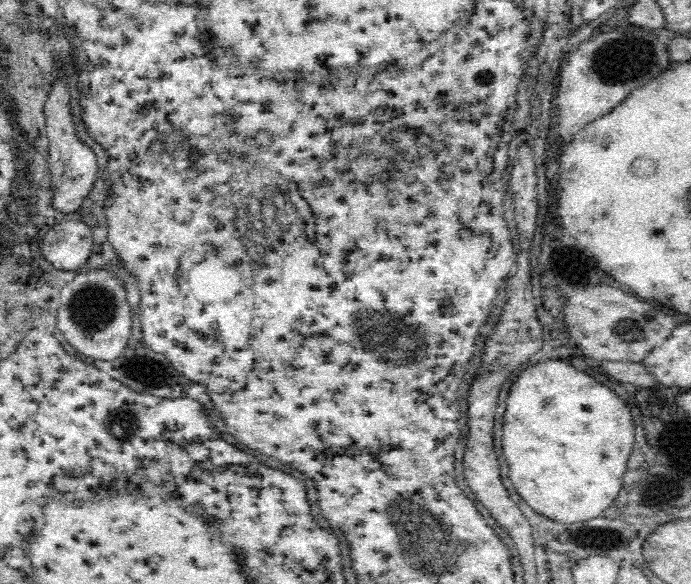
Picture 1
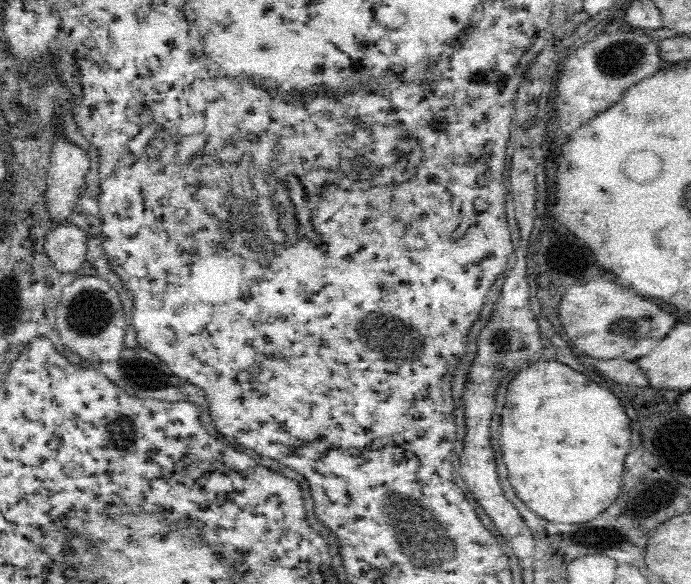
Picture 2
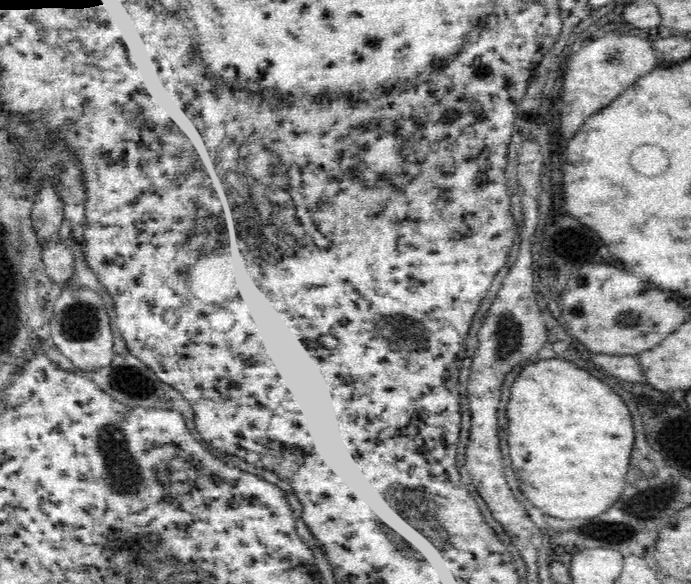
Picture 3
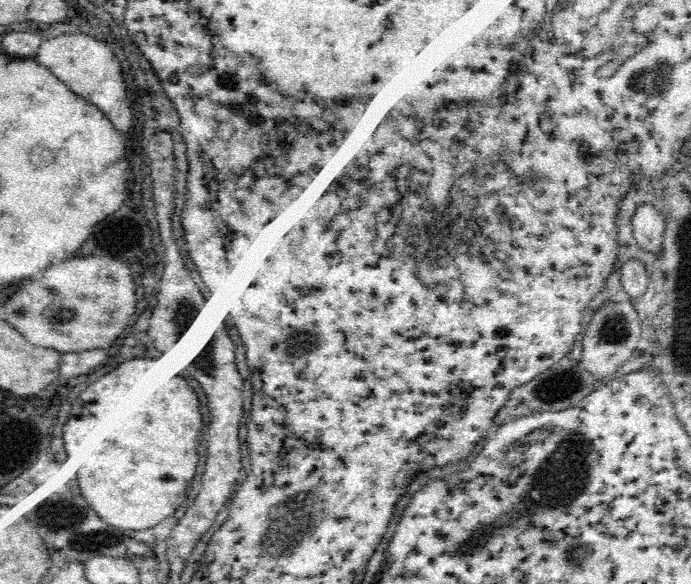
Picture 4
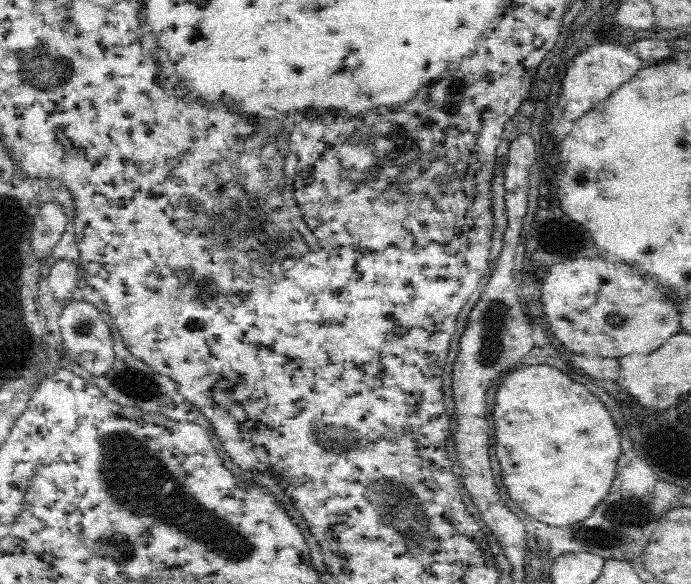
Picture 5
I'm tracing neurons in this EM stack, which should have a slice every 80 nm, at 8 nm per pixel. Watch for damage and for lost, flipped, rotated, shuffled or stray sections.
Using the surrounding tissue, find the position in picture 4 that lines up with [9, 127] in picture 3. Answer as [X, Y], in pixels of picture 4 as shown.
[683, 132]

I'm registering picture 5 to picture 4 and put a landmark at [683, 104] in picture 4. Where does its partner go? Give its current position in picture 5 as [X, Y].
[16, 95]

